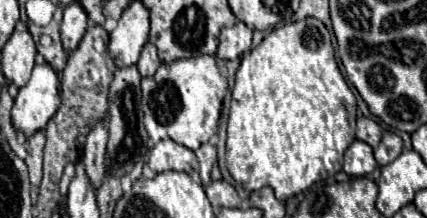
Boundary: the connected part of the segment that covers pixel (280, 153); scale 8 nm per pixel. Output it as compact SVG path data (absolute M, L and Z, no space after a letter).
M306 17L276 27L256 49L242 55L236 71L226 143L230 175L246 191L270 185L280 201L308 189L316 179L334 176L342 168L344 151L356 139L356 109L356 97L336 65L330 33L324 23L316 17Z

